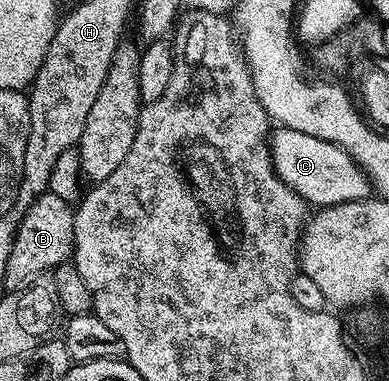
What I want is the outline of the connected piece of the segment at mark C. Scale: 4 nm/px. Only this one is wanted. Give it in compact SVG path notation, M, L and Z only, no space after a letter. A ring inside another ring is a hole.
M279 127L270 132L269 146L271 164L275 166L275 172L281 177L283 184L296 191L312 208L332 207L338 203L361 201L372 194L373 188L367 172L356 163L354 157L346 149L339 147L336 143L330 143L321 137L309 137L309 133L301 133L297 129Z

